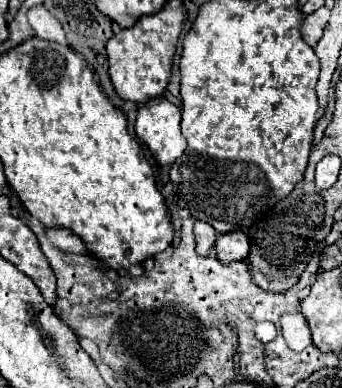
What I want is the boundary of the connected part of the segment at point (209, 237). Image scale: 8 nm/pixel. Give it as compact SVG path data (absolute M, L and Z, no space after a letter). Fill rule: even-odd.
M195 221L195 229L193 231L195 231L195 239L197 239L197 255L207 257L209 249L215 247L217 233L213 233L213 227L205 225L203 221Z

